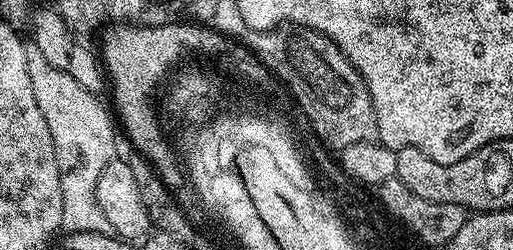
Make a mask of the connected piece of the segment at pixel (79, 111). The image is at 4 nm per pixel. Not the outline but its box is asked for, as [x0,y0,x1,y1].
[27,51,116,233]

